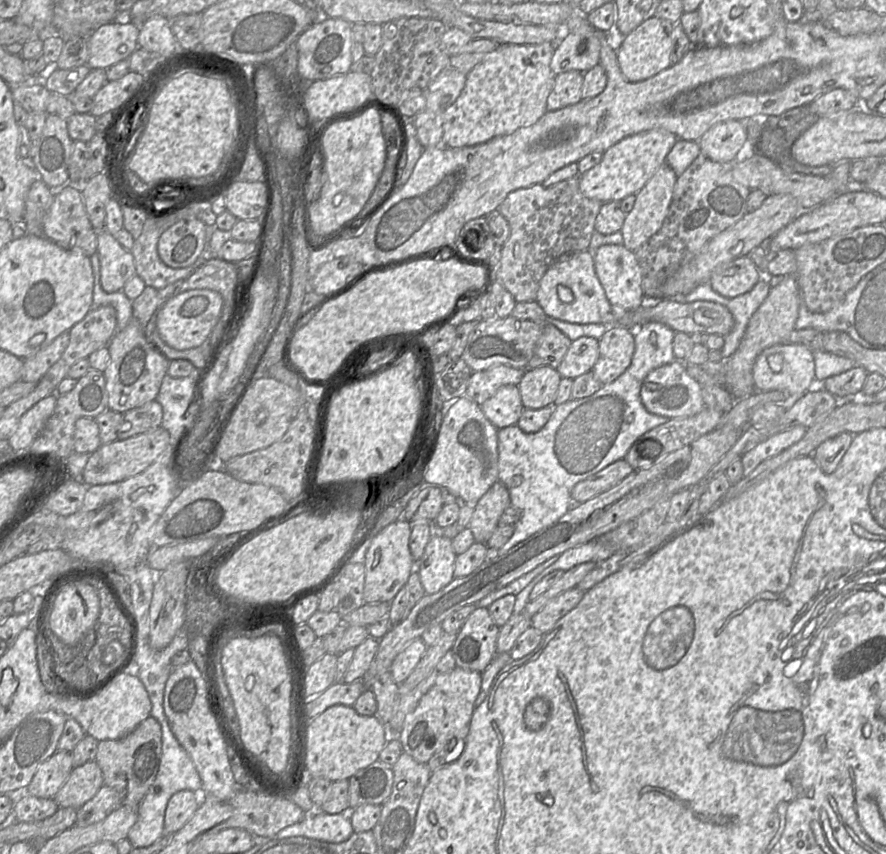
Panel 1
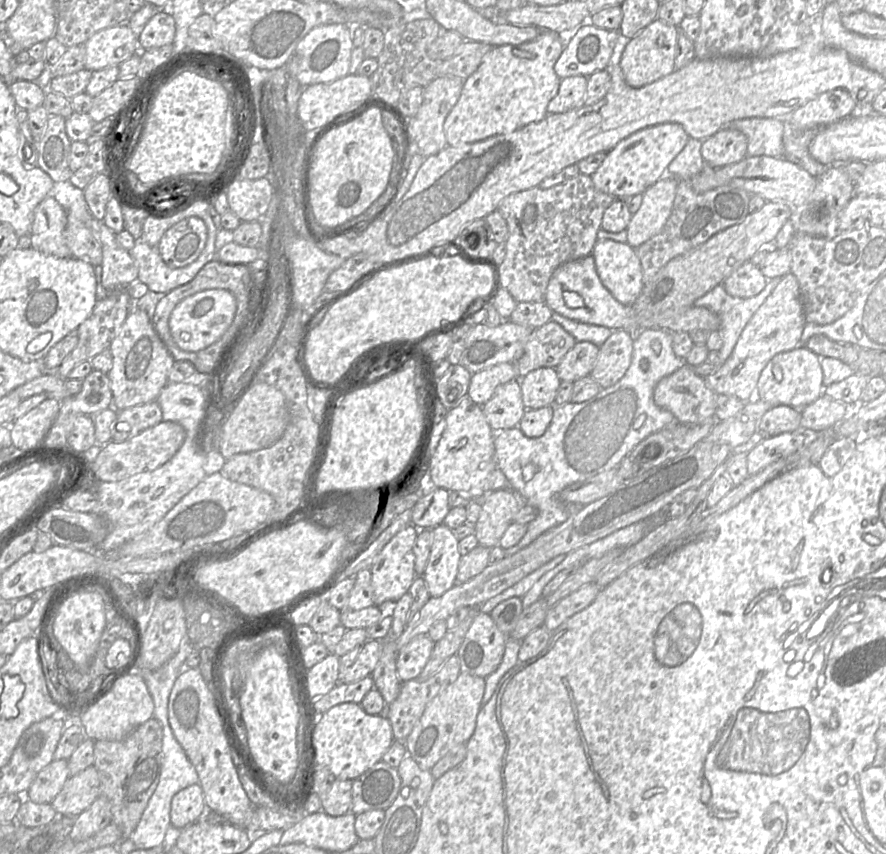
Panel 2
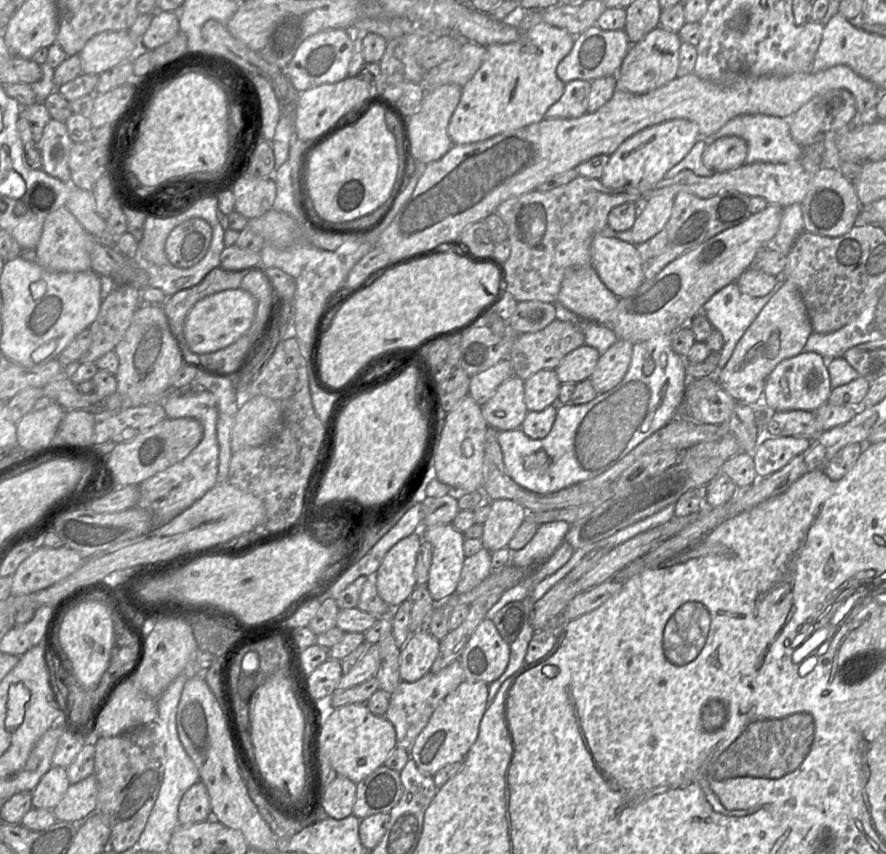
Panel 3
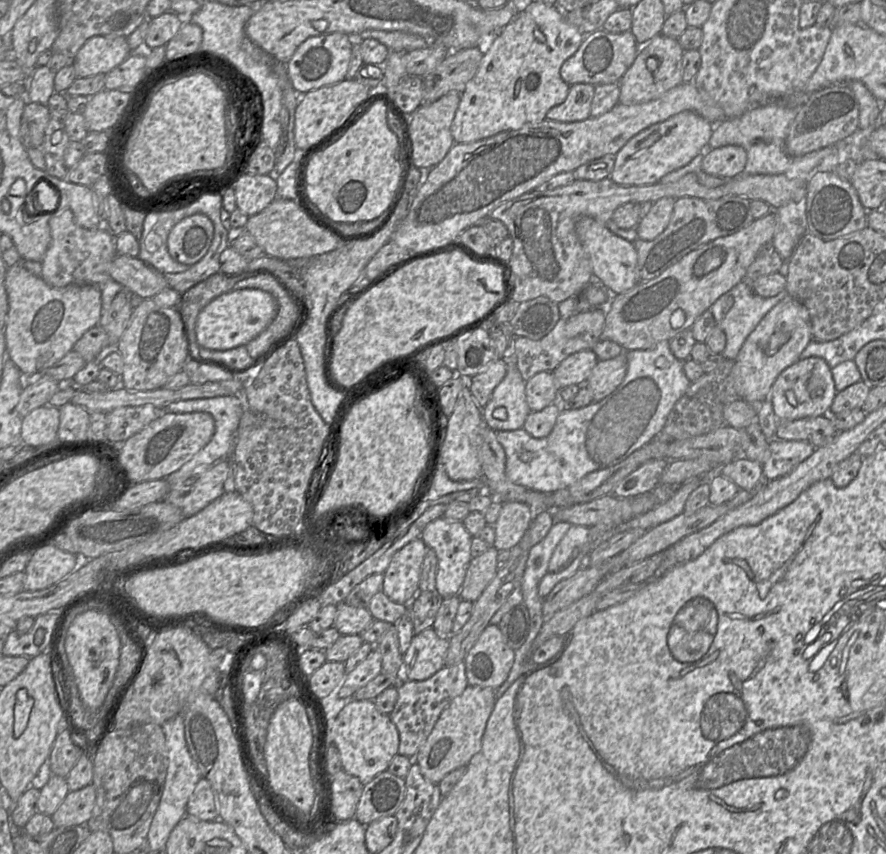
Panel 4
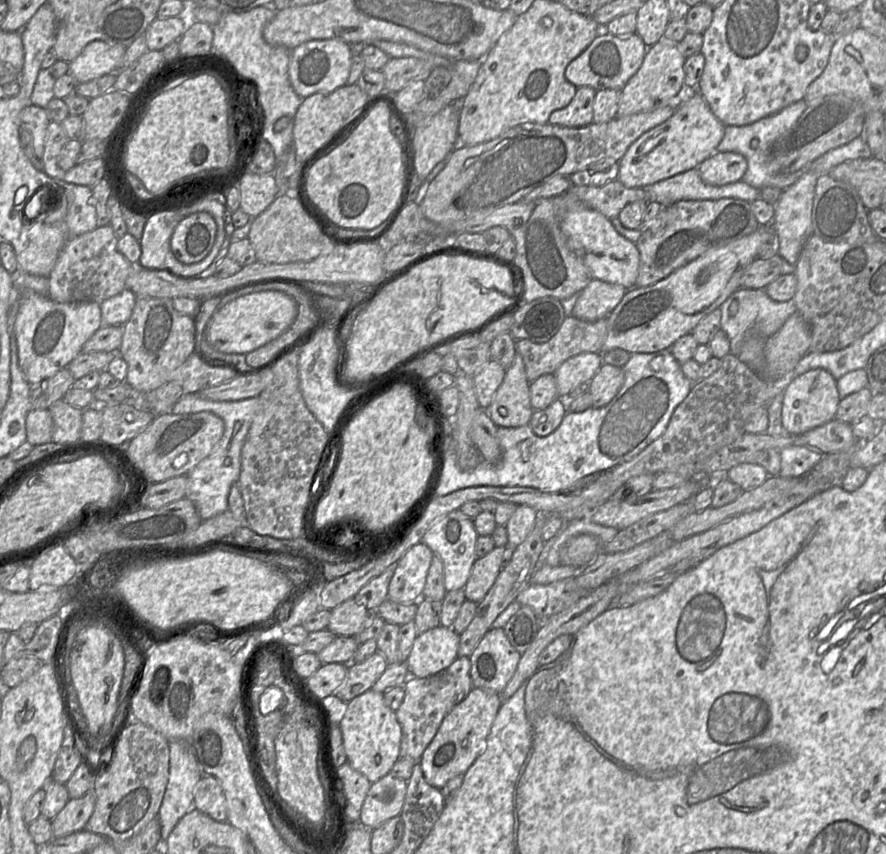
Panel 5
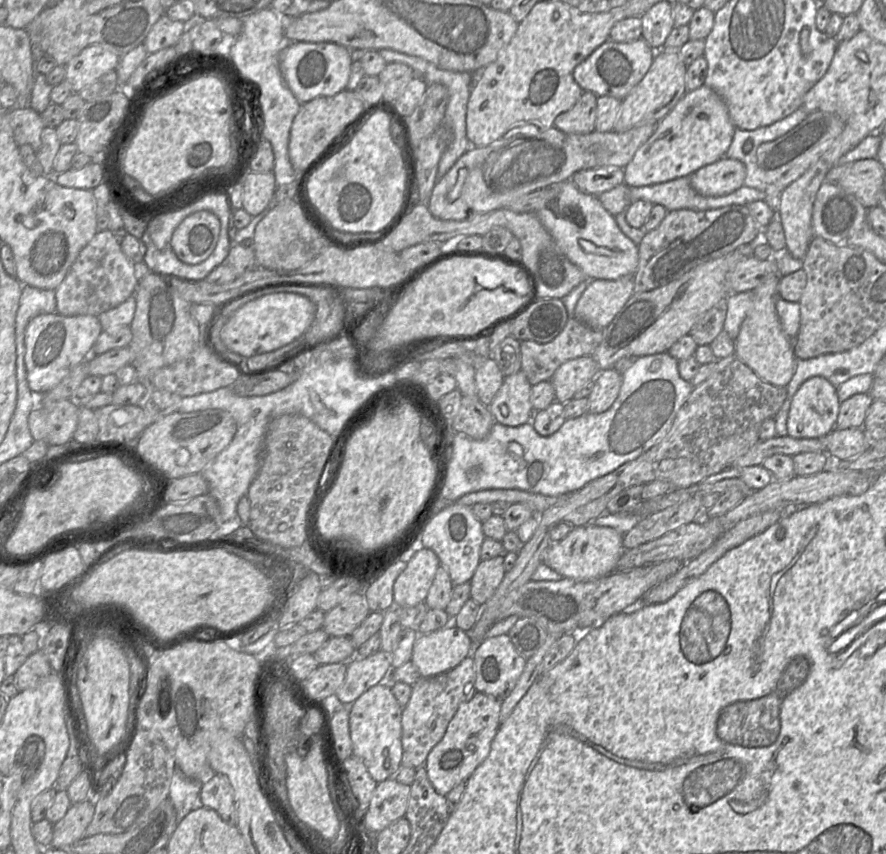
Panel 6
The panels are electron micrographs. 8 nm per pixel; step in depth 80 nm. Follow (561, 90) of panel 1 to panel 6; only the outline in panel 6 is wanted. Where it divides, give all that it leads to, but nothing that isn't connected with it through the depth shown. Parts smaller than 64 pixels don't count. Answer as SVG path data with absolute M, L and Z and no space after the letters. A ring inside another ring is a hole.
M584 91L574 106L559 114L554 120L554 127L574 134L588 134L595 130L597 96Z

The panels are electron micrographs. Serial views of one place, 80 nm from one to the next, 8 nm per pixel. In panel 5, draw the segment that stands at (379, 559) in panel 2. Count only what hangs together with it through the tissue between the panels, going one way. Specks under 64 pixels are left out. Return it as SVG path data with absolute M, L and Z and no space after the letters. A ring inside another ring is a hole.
M422 542L412 546L397 562L387 599L395 603L417 603L422 597L433 555Z

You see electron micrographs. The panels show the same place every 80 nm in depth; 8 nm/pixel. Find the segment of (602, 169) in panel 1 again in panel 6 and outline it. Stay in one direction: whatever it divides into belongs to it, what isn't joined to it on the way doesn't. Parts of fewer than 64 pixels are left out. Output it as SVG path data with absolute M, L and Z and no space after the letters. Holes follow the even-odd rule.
M704 85L687 91L623 168L624 183L642 187L691 175L726 155L735 130L727 106L716 92Z

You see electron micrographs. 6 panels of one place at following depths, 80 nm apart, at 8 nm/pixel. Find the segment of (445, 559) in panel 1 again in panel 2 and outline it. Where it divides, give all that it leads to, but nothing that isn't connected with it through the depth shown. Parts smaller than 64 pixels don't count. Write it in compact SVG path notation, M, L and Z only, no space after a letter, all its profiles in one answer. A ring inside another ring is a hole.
M440 524L432 529L433 542L423 579L430 597L439 597L455 585L461 559L459 540Z

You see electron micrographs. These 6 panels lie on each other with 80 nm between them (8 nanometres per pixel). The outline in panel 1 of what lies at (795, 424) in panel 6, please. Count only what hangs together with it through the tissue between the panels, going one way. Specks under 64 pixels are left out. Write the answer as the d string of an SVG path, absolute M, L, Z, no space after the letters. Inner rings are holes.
M785 342L768 347L754 363L753 380L756 391L779 390L784 392L789 400L798 398L818 385L813 352L800 343Z

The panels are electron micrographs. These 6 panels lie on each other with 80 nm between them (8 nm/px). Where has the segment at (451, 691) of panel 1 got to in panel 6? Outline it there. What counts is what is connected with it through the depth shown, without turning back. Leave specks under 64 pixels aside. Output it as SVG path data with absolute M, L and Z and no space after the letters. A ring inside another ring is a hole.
M477 691L469 701L459 706L447 726L445 735L429 752L424 764L430 783L440 795L445 797L455 786L466 782L486 760L500 726L501 704L501 700Z

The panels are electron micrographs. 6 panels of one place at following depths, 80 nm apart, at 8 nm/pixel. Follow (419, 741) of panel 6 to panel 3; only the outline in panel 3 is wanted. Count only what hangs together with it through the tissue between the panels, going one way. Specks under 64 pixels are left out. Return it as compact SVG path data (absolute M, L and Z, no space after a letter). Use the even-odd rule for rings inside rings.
M455 660L438 673L429 672L415 682L401 681L390 696L385 717L396 731L396 747L410 750L417 736L427 725L432 713L441 701L453 692L464 680L465 674L460 660Z

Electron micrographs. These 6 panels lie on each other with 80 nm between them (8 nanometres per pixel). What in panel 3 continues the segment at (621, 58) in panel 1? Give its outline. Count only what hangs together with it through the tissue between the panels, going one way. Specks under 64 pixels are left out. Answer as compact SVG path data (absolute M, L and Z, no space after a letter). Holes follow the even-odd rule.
M660 26L654 28L641 41L631 44L616 73L616 88L641 95L660 88L675 79L678 76L681 43L678 33L668 31Z

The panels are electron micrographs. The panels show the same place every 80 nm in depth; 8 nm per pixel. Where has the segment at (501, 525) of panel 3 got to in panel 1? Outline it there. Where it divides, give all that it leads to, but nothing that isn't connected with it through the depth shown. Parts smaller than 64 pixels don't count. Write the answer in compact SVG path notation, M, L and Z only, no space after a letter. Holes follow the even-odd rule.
M497 481L474 506L468 528L473 533L475 541L487 544L499 525L501 515L510 505L507 488Z

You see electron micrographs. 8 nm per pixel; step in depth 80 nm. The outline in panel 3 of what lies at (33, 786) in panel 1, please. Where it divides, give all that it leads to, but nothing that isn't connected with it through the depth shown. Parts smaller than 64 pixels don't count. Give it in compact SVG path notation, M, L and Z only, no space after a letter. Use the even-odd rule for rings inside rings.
M53 765L32 790L32 806L53 810L69 786L67 768Z

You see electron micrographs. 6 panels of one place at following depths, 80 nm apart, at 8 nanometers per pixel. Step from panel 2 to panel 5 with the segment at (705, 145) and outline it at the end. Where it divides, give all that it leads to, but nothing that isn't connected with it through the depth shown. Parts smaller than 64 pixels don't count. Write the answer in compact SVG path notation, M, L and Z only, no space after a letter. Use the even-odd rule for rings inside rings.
M716 151L698 169L703 182L712 186L723 186L743 178L747 170L747 160L736 152Z

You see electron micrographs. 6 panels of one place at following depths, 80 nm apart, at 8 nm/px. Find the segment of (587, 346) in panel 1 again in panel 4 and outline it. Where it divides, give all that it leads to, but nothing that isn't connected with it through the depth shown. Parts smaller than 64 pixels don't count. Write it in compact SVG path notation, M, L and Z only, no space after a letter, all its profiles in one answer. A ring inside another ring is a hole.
M582 350L568 356L553 371L559 389L573 384L584 385L598 361L593 350Z

